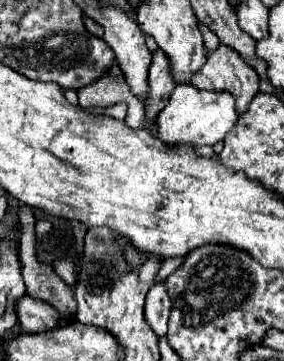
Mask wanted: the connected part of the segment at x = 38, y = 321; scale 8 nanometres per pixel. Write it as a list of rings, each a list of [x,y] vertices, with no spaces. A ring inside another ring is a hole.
[[[29,296],[17,300],[17,316],[27,332],[47,332],[59,324],[59,312],[51,304]]]

